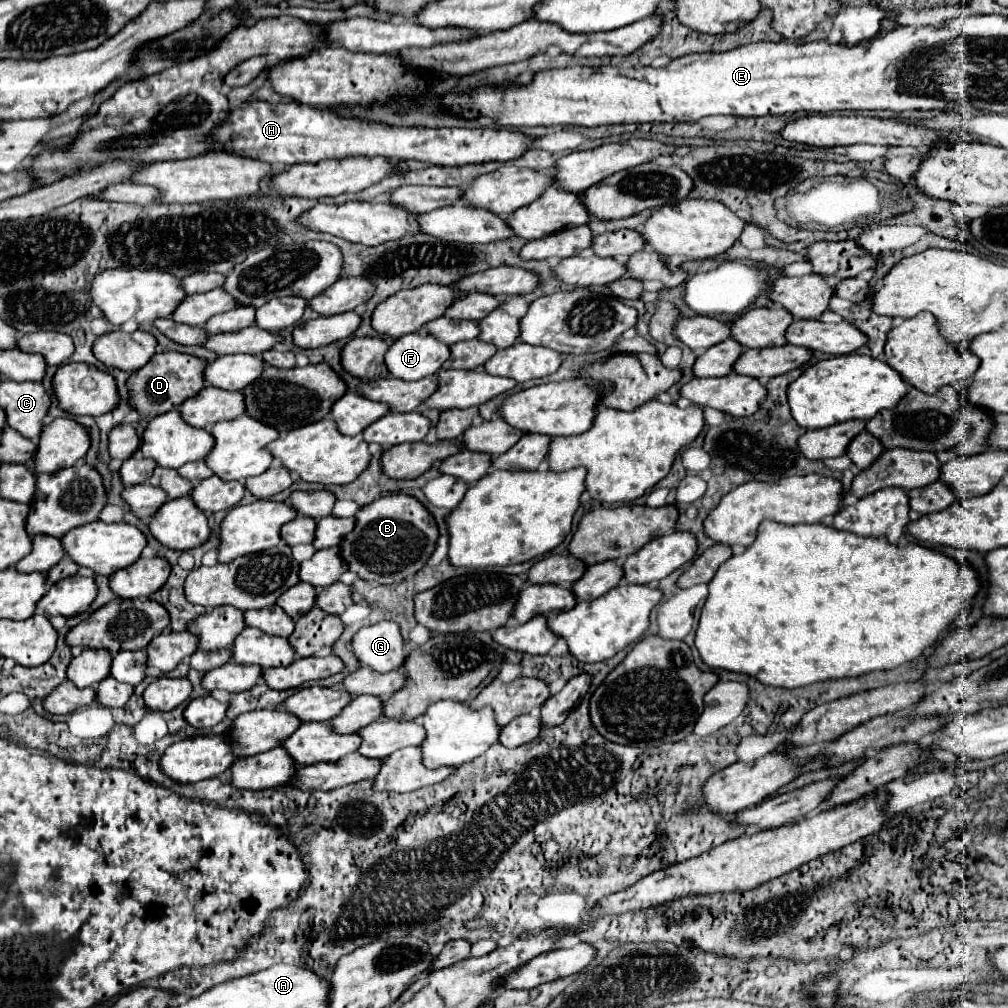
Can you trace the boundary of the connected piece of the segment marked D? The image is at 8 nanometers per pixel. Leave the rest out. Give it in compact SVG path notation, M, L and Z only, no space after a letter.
M166 351L166 353L156 353L140 371L136 371L128 379L128 389L130 389L130 401L132 407L148 417L168 413L176 405L180 405L184 399L194 397L202 387L206 387L204 381L204 371L208 367L208 361L202 357L178 353L178 351Z

